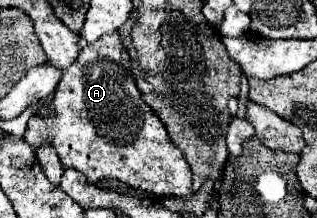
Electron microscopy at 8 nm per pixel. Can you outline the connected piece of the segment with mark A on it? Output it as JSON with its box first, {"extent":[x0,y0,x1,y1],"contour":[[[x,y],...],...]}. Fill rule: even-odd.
{"extent":[25,34,191,198],"contour":[[[107,34],[103,40],[85,46],[75,62],[63,72],[53,98],[55,116],[39,118],[33,116],[29,120],[25,142],[29,142],[35,150],[39,144],[51,144],[63,166],[71,166],[87,176],[91,184],[97,184],[101,178],[113,178],[129,188],[149,192],[153,196],[175,196],[175,198],[191,198],[191,168],[181,150],[171,142],[165,124],[159,116],[141,100],[139,88],[133,82],[131,70],[125,70],[129,64],[129,52],[123,46],[119,34]]]}

